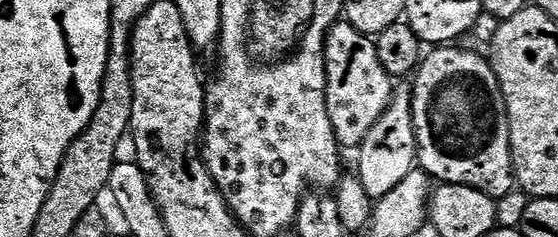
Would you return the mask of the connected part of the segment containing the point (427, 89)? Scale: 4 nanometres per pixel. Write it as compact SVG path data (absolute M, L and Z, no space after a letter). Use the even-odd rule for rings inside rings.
M439 46L424 55L413 76L411 89L412 126L418 148L417 164L429 177L445 184L464 184L500 198L512 195L516 187L511 167L511 143L505 98L497 74L486 55L466 52L459 46Z

